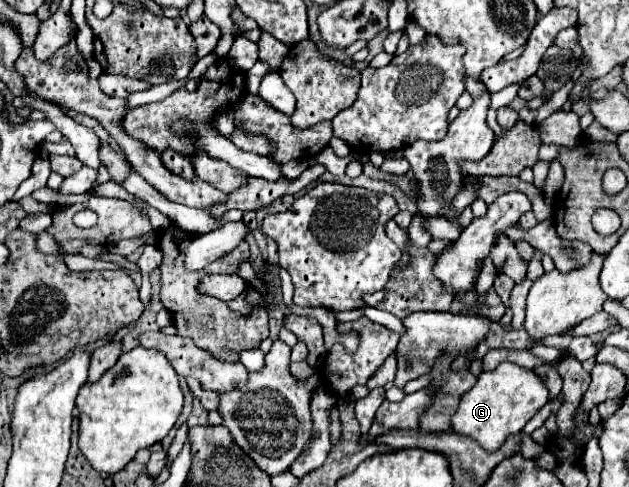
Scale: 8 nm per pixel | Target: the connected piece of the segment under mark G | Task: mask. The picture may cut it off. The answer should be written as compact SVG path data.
M499 364L491 372L483 372L475 386L461 396L461 404L451 418L451 430L477 440L485 450L497 450L509 434L521 432L521 428L537 414L549 400L549 388L535 370L525 370L517 364Z

